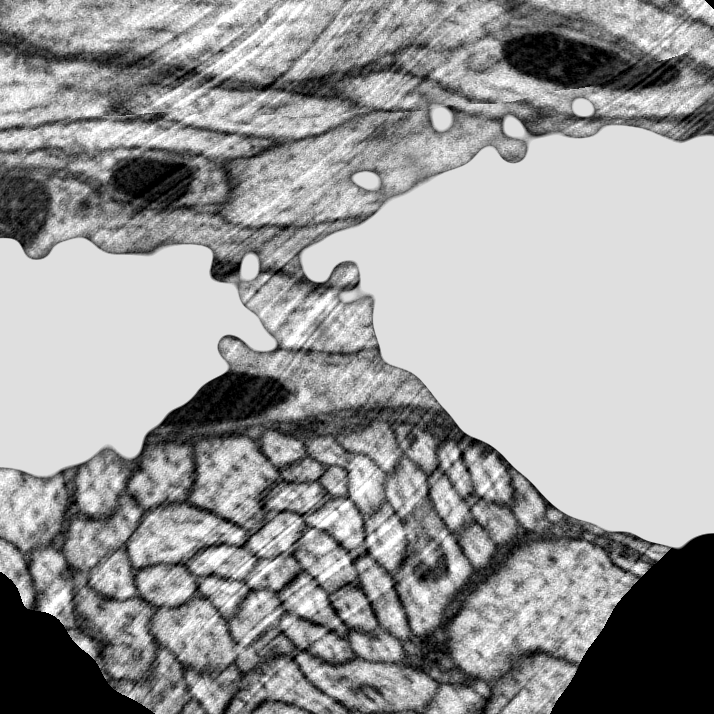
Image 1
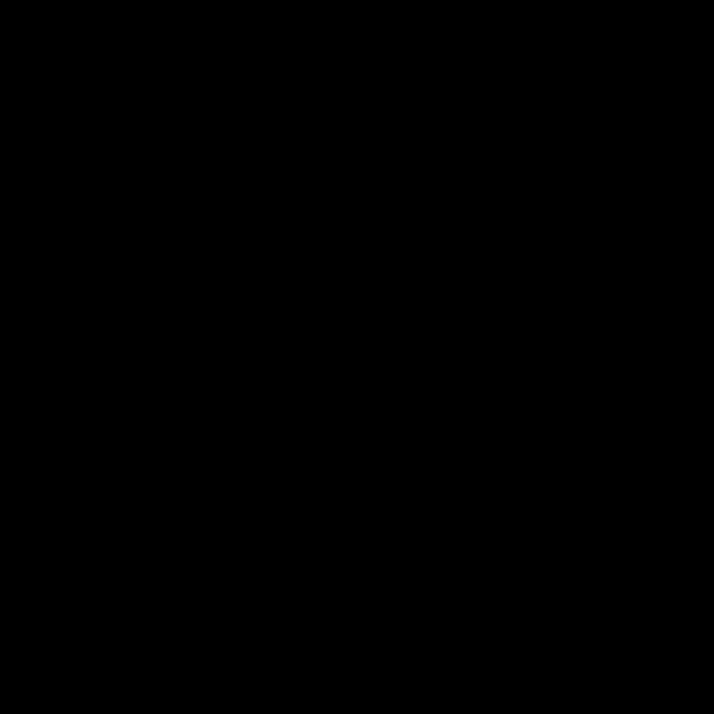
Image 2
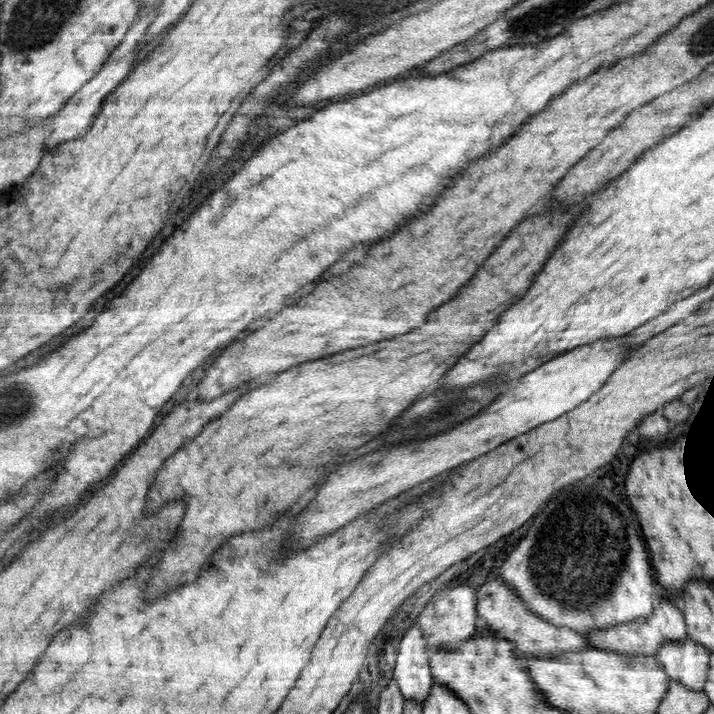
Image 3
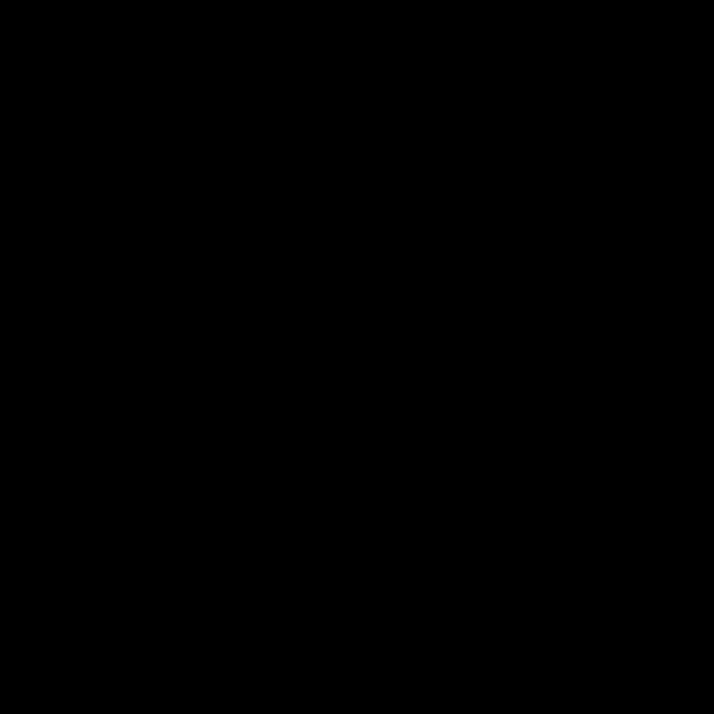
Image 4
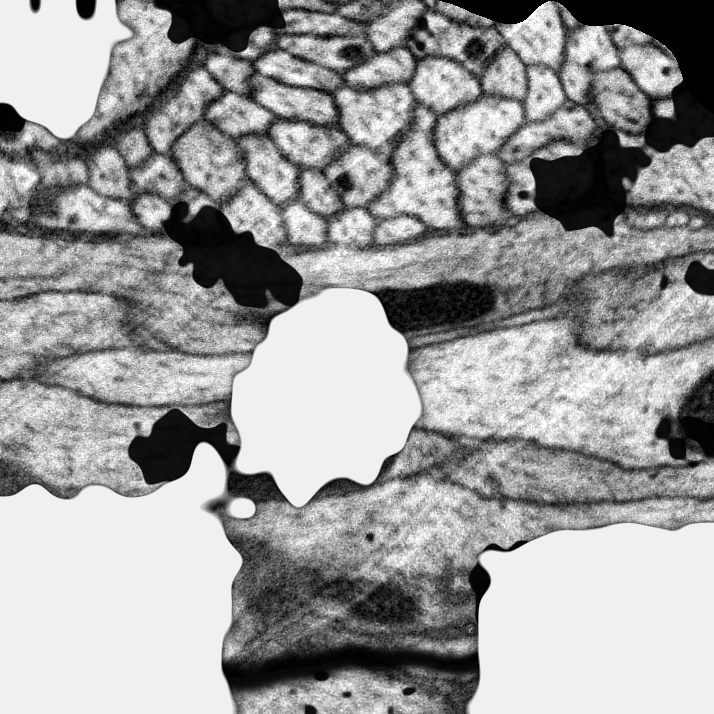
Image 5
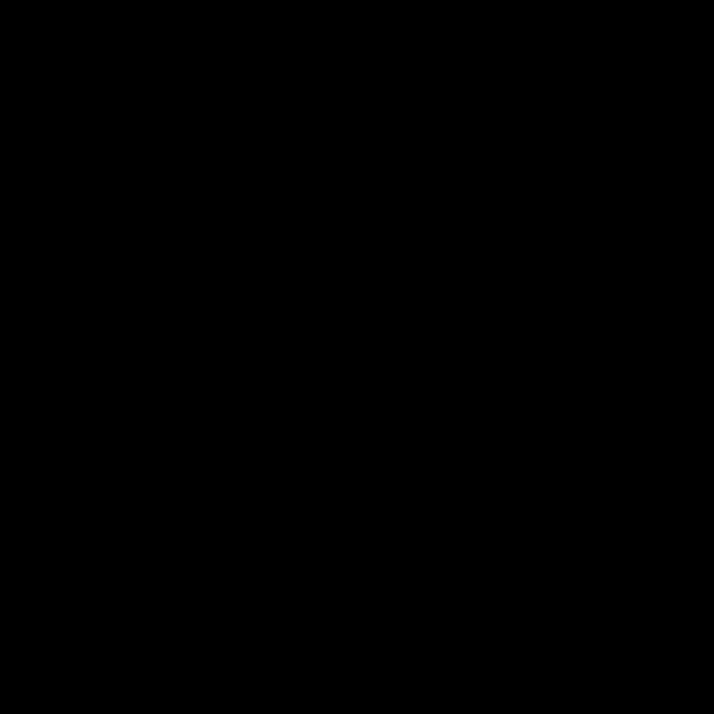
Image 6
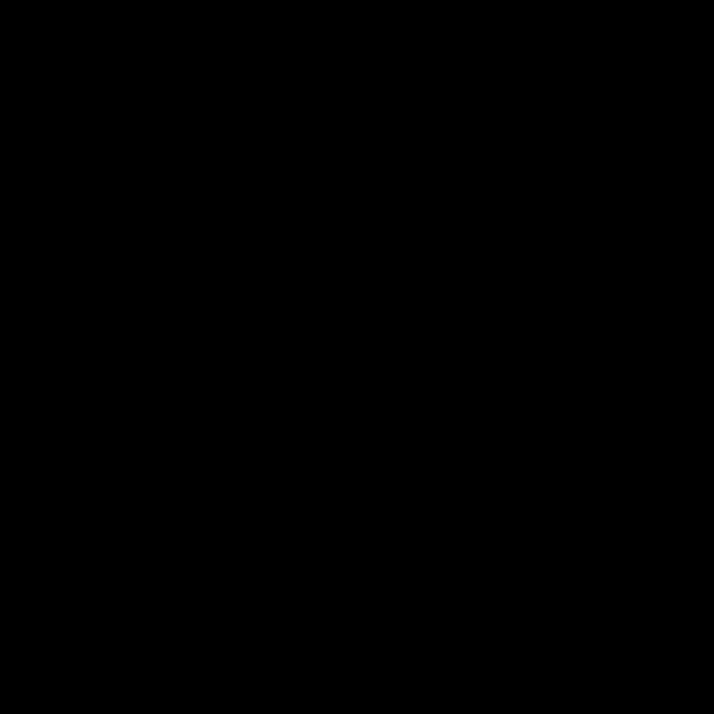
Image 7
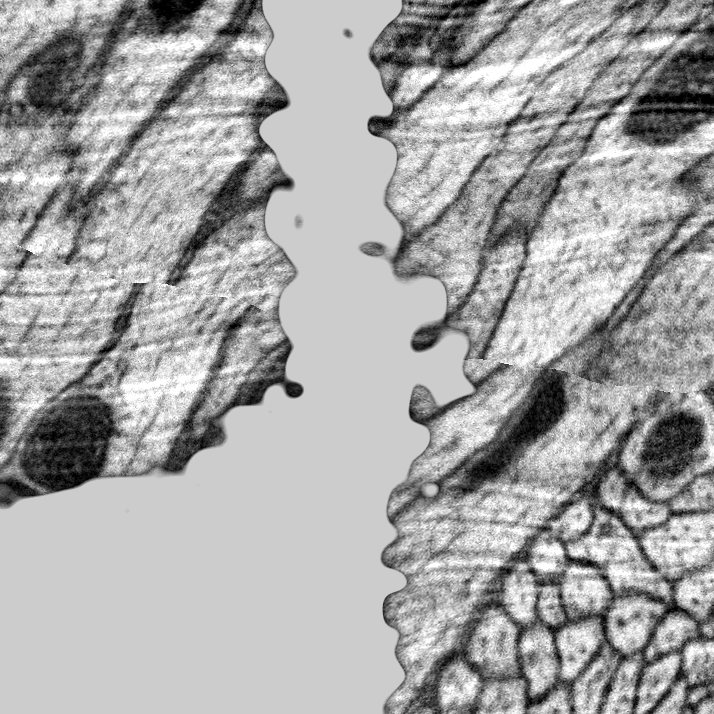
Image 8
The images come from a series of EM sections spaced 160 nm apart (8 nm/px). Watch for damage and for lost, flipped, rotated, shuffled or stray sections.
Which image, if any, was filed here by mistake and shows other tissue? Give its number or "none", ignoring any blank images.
none

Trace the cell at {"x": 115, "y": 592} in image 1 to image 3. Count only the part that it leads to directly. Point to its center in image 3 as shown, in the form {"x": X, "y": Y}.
{"x": 686, "y": 662}

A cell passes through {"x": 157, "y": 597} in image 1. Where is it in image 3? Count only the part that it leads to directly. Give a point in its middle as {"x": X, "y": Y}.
{"x": 677, "y": 711}

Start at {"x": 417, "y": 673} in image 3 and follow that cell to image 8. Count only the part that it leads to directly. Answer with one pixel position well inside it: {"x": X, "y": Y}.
{"x": 546, "y": 556}

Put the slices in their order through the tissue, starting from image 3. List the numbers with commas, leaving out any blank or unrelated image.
3, 8, 5, 1

